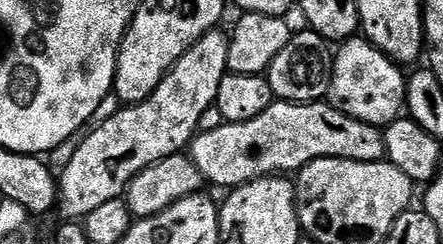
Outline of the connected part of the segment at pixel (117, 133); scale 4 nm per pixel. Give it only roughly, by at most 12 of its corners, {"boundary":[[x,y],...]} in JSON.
{"boundary":[[203,34],[58,174],[83,220],[179,154],[215,106],[229,35]]}

